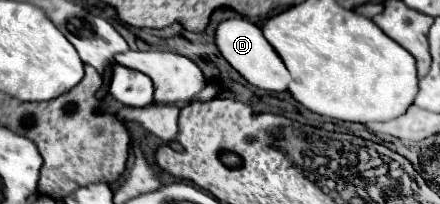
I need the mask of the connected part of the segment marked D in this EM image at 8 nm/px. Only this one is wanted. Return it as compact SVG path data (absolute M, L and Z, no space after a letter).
M234 17L228 21L218 23L216 33L214 33L214 43L218 47L218 51L222 53L222 57L254 87L260 87L264 91L286 91L288 83L290 83L290 75L286 65L280 61L280 57L276 55L276 51L266 43L262 31L250 23L244 17Z

